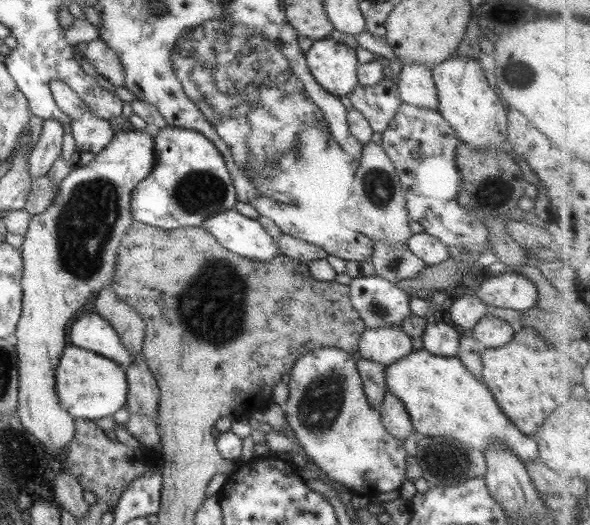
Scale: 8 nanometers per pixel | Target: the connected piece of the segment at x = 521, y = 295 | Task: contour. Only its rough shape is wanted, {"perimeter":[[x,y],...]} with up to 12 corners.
{"perimeter":[[519,271],[472,293],[486,306],[533,313],[535,285]]}

